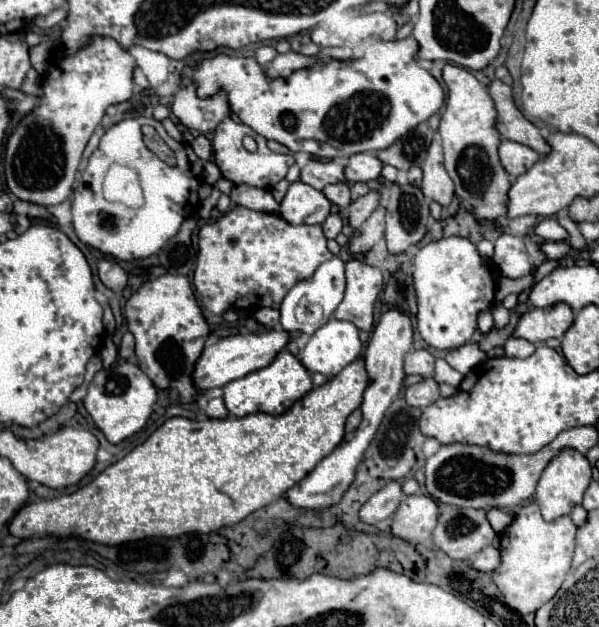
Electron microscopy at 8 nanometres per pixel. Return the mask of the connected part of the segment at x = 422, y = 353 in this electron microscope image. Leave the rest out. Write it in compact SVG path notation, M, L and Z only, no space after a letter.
M415 350L405 356L405 374L433 376L435 358L427 350Z

